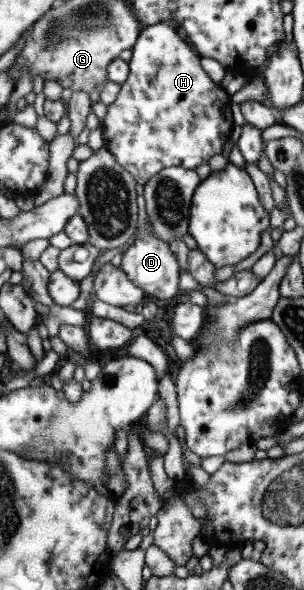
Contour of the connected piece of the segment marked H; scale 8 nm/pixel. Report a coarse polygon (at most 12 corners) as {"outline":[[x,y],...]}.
{"outline":[[166,22],[97,131],[144,186],[222,154],[231,96]]}

